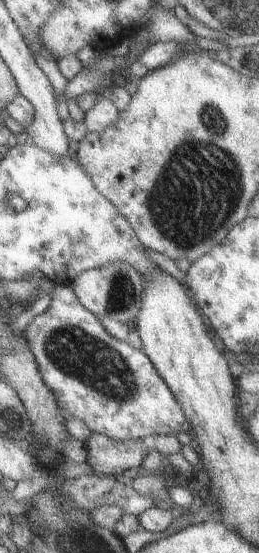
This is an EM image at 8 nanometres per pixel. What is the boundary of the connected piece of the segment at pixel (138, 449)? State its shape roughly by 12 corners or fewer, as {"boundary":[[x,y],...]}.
{"boundary":[[90,433],[85,463],[98,475],[136,472],[150,443]]}

